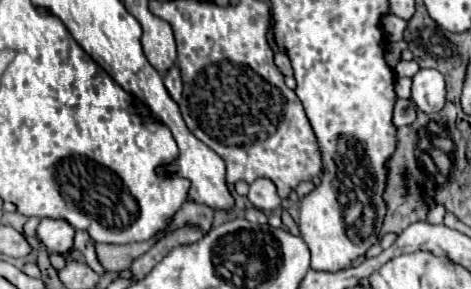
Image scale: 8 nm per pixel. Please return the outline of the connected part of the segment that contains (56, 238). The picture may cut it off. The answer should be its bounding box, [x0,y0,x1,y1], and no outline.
[37,218,75,252]

